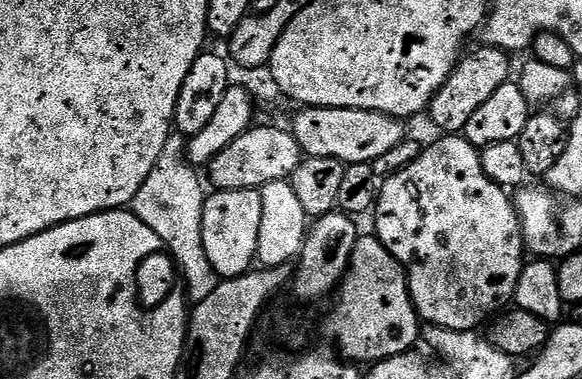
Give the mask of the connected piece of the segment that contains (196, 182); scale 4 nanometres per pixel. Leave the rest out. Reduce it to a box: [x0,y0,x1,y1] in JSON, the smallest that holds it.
[131,133,219,303]

